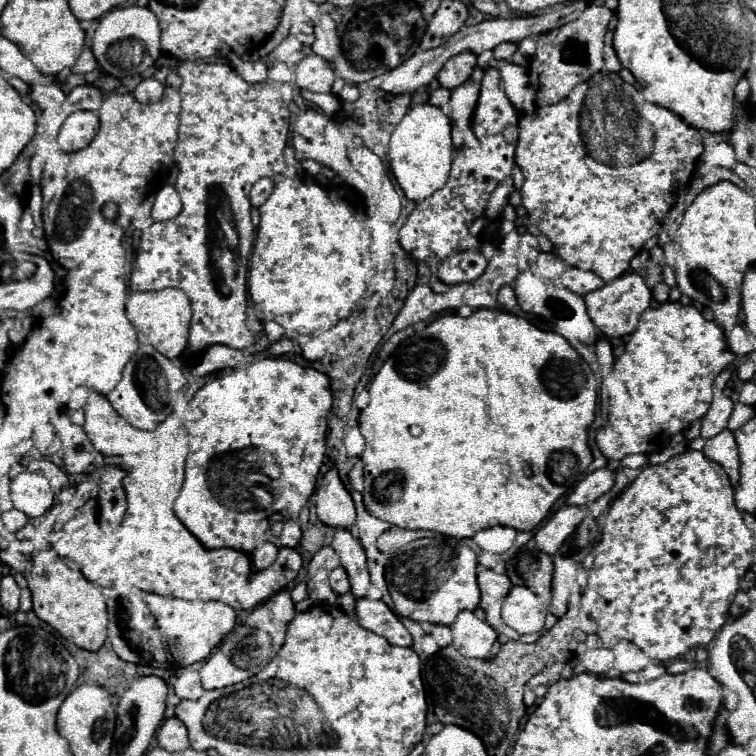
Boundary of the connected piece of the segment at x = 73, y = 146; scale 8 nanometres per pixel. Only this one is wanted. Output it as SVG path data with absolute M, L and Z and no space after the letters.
M86 110L72 112L60 126L56 134L56 144L62 152L82 150L94 138L96 128L98 128L96 112L86 112Z

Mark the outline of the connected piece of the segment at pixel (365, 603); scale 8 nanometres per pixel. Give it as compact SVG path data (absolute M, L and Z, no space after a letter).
M356 598L356 618L362 628L382 636L388 644L394 644L394 646L412 644L410 632L404 628L404 624L390 612L390 608L382 600Z

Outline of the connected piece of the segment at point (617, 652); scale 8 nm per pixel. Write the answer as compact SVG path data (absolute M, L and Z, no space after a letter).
M620 640L614 648L614 668L620 670L620 672L640 672L644 670L648 664L652 664L652 660L632 642L628 640Z

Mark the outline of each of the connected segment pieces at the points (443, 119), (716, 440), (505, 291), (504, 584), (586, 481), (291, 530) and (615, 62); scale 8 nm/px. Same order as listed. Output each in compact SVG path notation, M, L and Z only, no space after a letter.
M430 104L410 108L390 136L388 160L394 178L408 200L422 202L424 198L440 190L450 176L452 162L452 138L448 116L440 108Z
M728 428L718 432L718 436L708 438L704 452L714 462L722 464L722 468L726 468L726 474L732 478L734 484L738 482L738 466L740 466L738 464L738 450L736 450L736 440Z
M502 286L498 292L498 308L502 310L512 310L516 306L516 296L512 286Z
M480 568L476 578L478 578L480 594L482 594L480 608L486 614L486 622L490 626L500 626L502 624L502 618L500 618L502 600L508 596L512 584L504 574L496 574L494 570L486 570L486 568Z
M598 468L590 474L586 474L578 486L564 498L564 504L572 506L588 506L590 502L594 502L598 496L606 494L614 484L614 474L608 468Z
M286 520L284 522L284 530L280 534L280 544L282 546L296 546L300 534L302 534L302 530L300 530L298 522L296 520Z
M608 32L608 38L606 38L606 48L604 48L604 70L608 72L618 72L622 68L618 56L616 56L616 50L612 46L612 36Z

